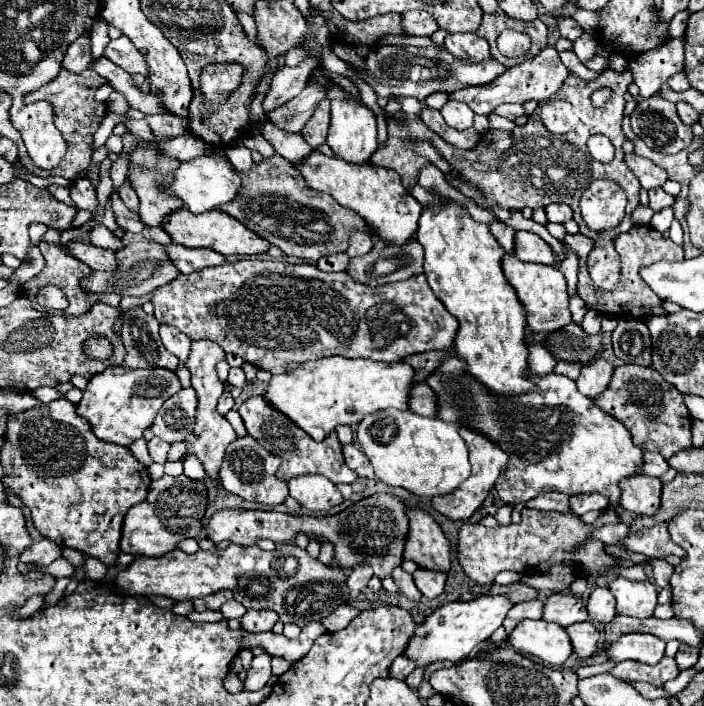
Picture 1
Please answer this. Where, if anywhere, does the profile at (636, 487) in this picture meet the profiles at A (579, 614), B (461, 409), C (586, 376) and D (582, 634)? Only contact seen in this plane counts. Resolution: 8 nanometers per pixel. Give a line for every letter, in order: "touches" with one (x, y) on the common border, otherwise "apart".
A: apart
B: touches (624, 479)
C: apart
D: apart

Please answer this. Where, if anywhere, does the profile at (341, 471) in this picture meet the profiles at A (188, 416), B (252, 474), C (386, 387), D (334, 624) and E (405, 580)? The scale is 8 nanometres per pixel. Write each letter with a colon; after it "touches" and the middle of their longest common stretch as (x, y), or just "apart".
A: apart
B: touches (271, 453)
C: touches (294, 421)
D: apart
E: apart

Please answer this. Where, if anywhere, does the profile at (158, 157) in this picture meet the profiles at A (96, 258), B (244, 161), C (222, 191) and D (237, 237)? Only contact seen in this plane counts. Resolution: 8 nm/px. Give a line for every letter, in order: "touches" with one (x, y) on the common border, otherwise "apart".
A: apart
B: apart
C: touches (174, 195)
D: touches (170, 213)

